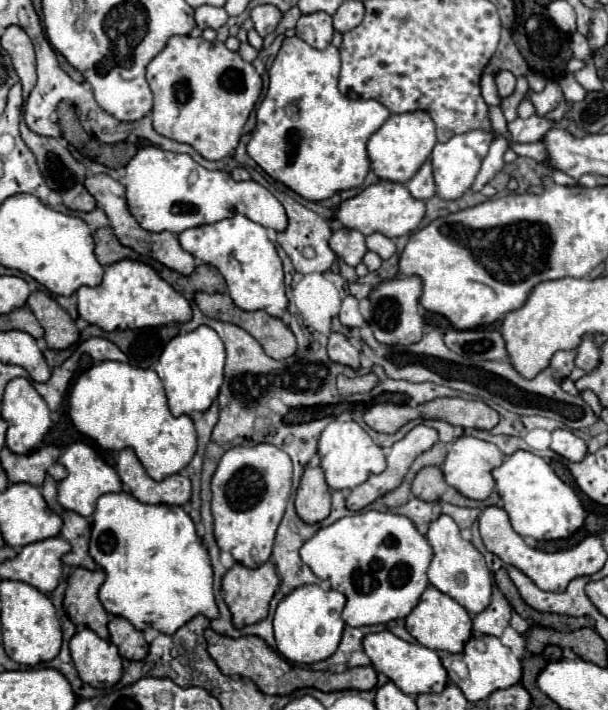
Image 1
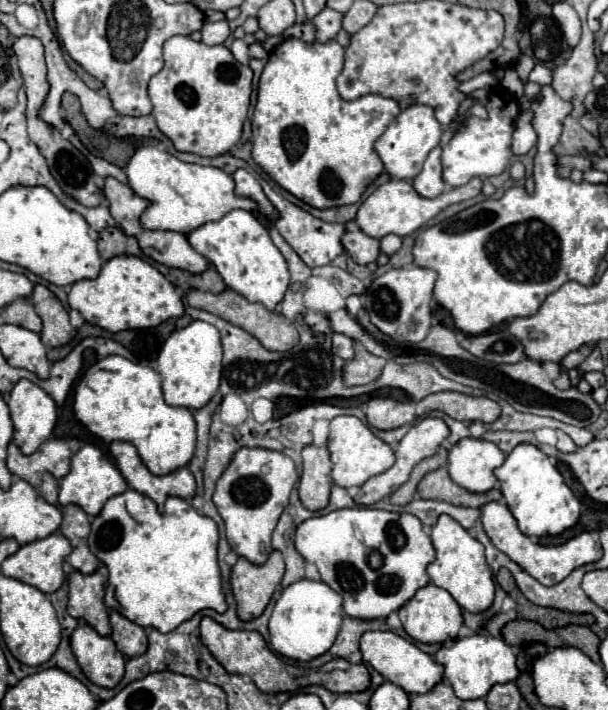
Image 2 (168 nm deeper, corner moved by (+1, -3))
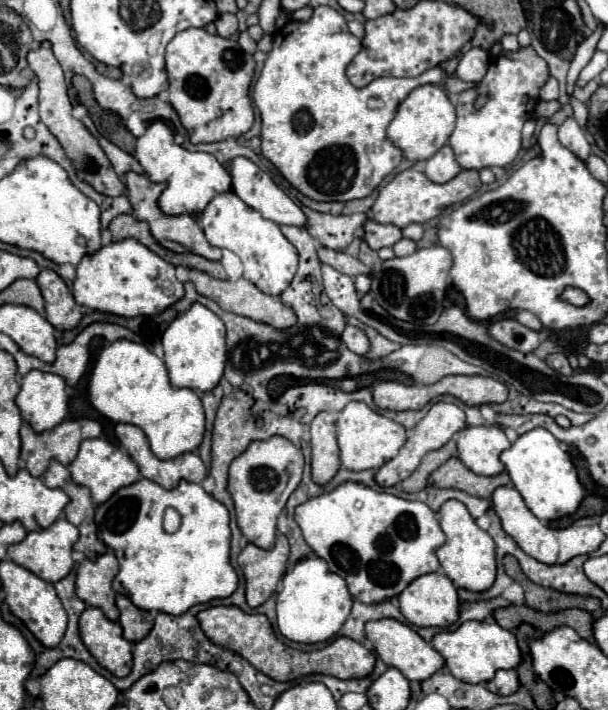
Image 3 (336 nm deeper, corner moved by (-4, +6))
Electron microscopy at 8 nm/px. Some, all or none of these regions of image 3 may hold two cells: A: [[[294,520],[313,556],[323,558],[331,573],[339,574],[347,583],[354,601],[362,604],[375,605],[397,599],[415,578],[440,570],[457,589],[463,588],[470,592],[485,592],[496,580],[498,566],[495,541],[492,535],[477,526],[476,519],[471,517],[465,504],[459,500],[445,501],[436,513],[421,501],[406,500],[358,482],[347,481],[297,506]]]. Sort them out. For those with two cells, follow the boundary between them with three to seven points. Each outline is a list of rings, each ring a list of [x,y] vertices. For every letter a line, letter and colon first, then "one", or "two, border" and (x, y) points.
A: two, border (436, 513), (436, 520), (445, 537), (445, 541), (435, 551), (435, 556), (441, 569)

